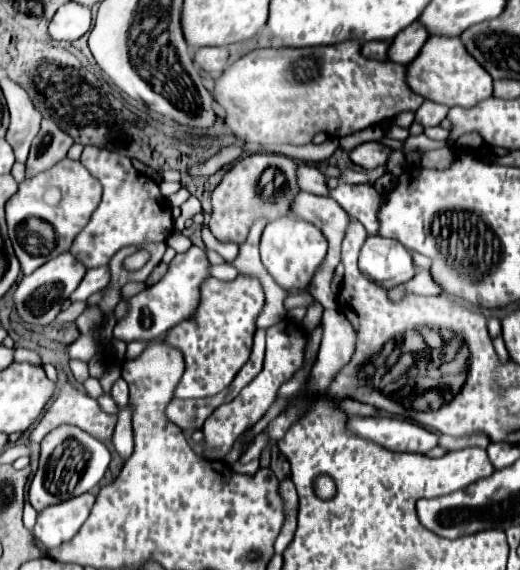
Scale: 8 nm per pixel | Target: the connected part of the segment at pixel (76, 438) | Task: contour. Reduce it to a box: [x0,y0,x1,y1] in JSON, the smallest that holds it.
[29,425,111,511]

